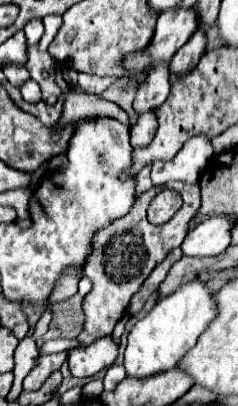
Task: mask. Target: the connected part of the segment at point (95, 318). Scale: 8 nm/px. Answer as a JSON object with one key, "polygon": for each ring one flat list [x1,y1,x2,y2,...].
{"polygon":[[167,183,165,187,175,189,183,197,183,207,165,225,151,225,147,221,149,203,159,191,163,191,163,187,153,187,137,197,137,203,133,205,133,211,129,211,129,215,113,221,105,231,101,231,101,235,97,235,97,239,93,239,93,251,89,255,89,263,85,265,85,277,91,279,93,289,83,299,85,323,83,331,77,335,79,347,85,347,101,335,111,333,115,323,127,311,131,297,147,279,147,275,155,269,155,265,159,265,167,257,171,249,183,243,183,237,189,229,189,221,201,207,201,193,197,185,187,183]]}

